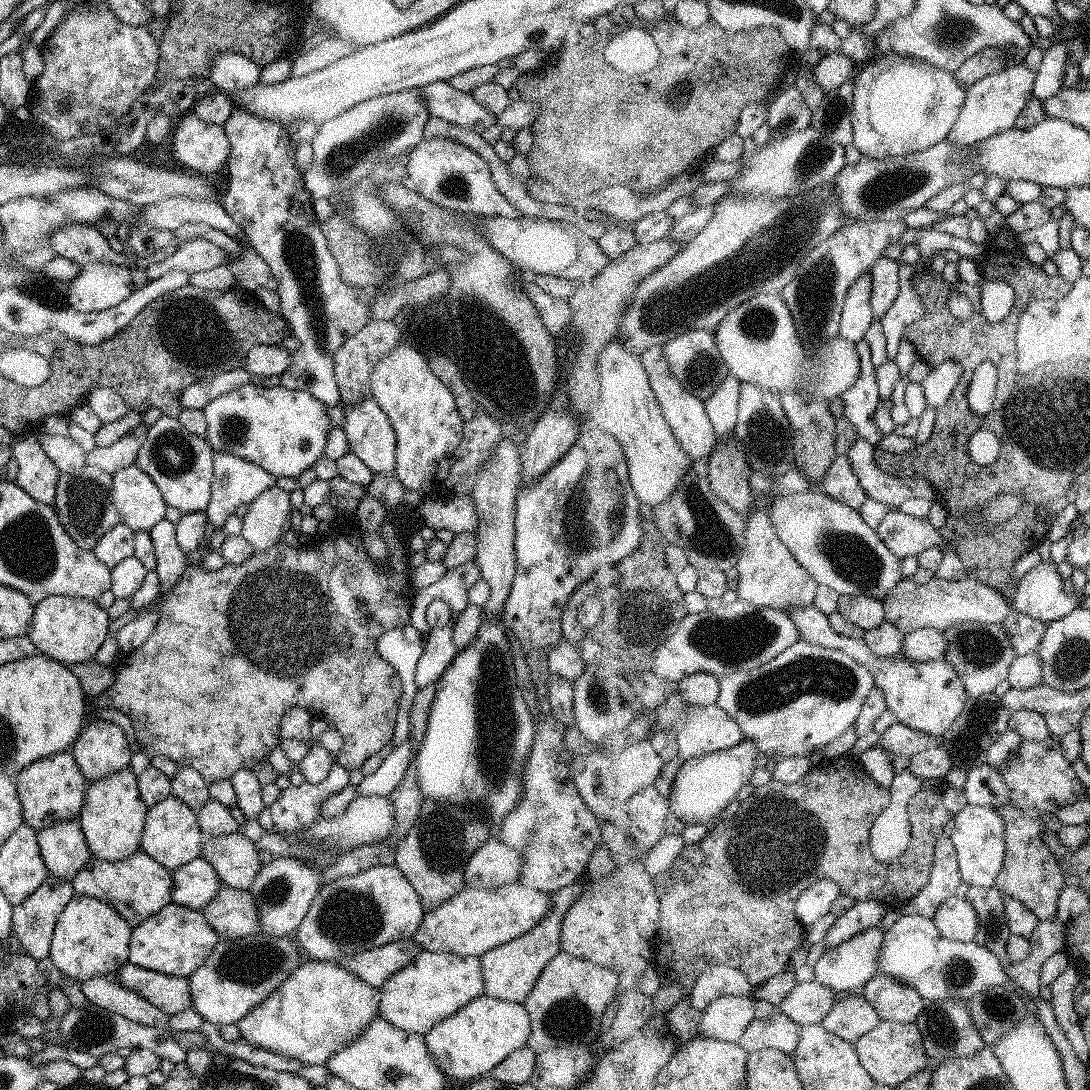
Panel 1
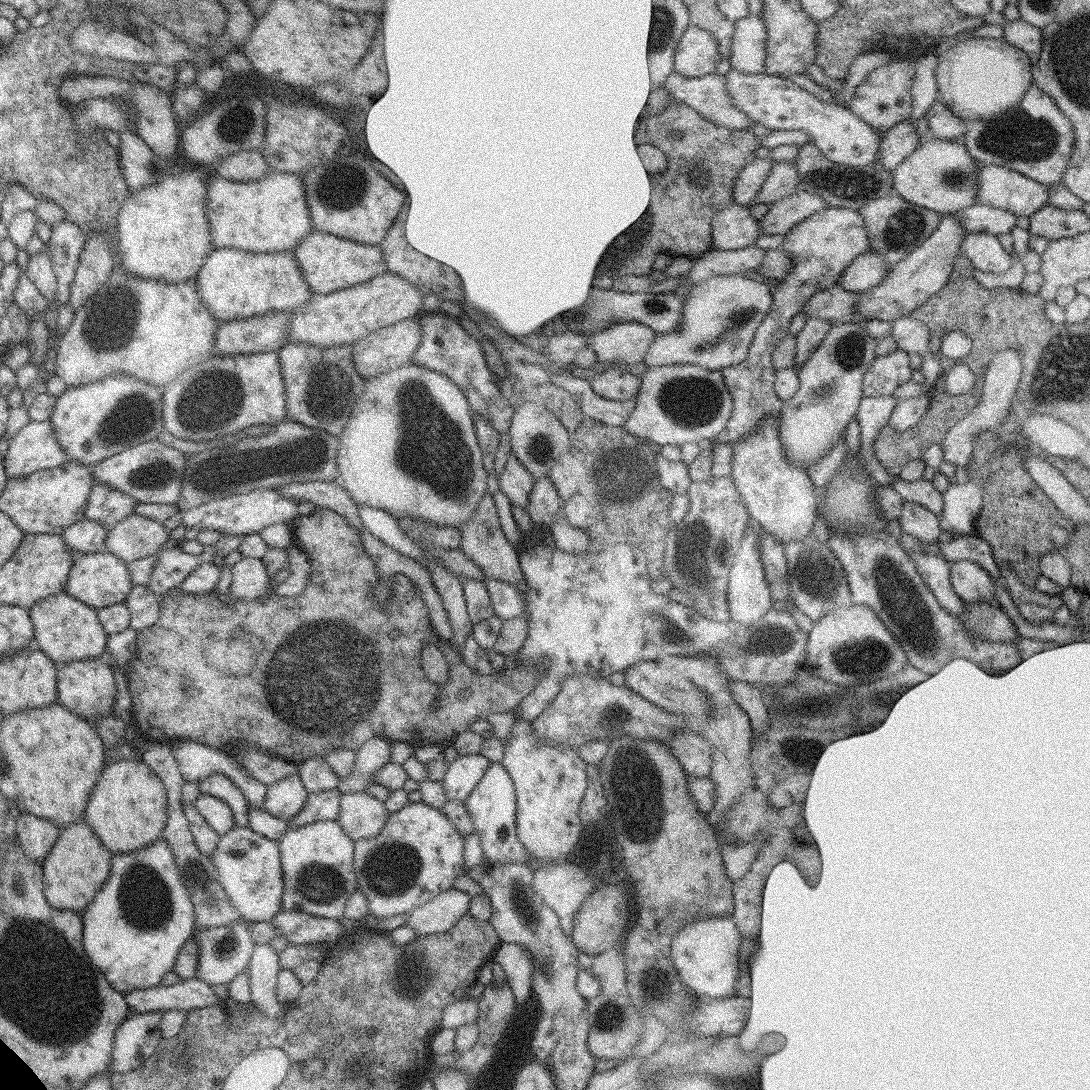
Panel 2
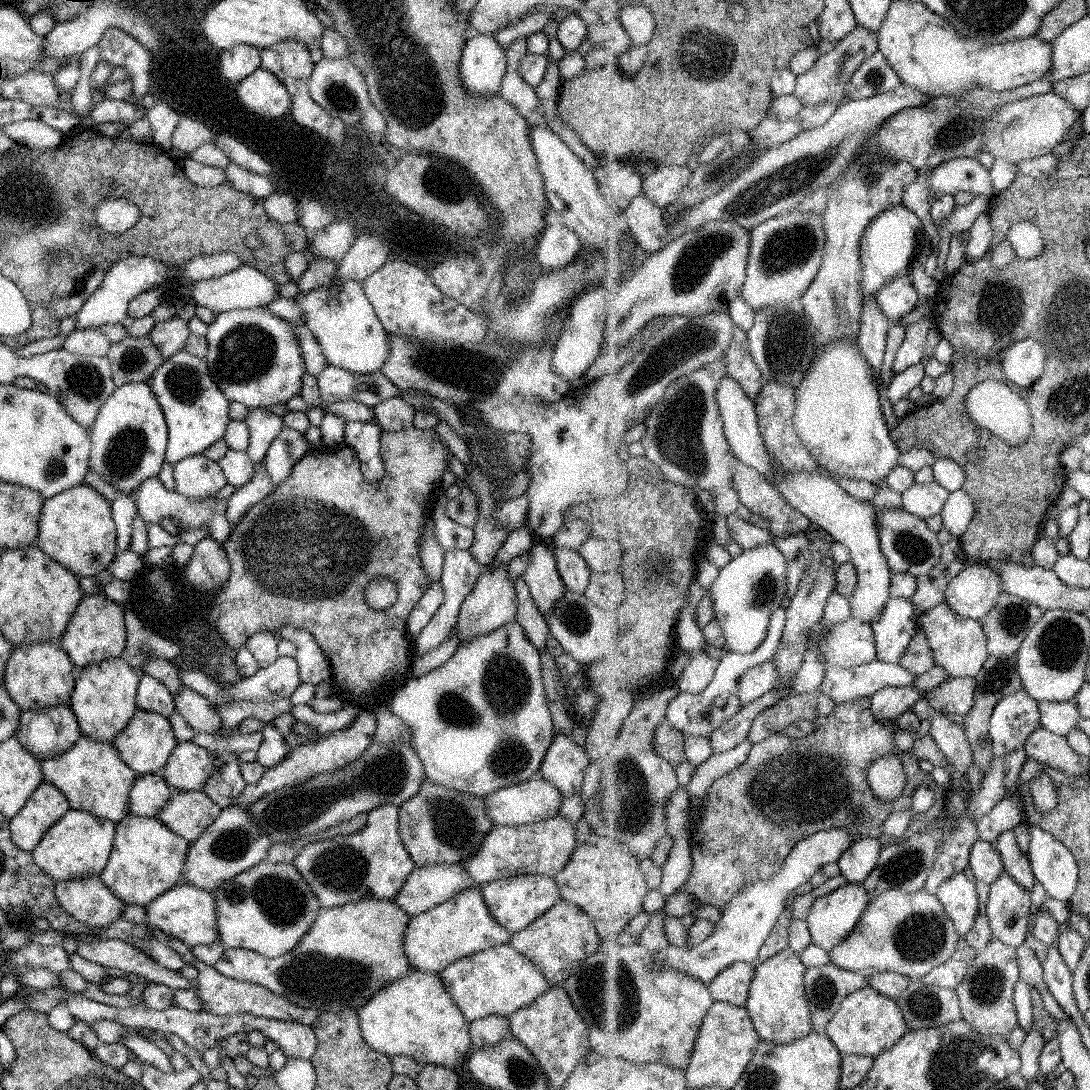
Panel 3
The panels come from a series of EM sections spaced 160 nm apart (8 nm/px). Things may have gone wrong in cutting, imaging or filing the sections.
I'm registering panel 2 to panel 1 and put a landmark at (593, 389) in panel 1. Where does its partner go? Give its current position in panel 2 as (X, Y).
(682, 690)

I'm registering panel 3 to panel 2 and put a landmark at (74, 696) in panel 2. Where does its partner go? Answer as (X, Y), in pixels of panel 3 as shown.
(81, 650)

